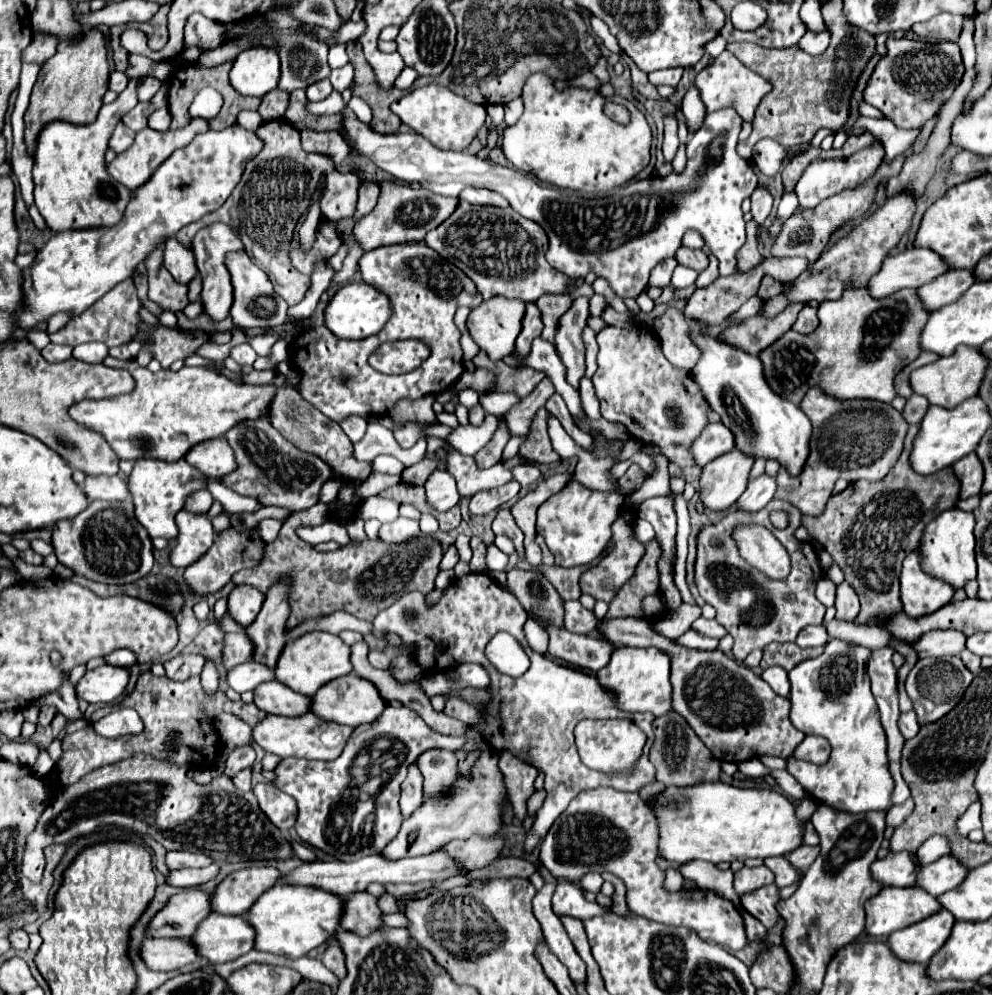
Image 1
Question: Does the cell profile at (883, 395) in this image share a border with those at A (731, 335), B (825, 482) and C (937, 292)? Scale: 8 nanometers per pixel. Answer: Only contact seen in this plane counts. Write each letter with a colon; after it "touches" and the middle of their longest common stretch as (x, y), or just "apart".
A: touches (775, 340)
B: touches (841, 400)
C: touches (921, 302)

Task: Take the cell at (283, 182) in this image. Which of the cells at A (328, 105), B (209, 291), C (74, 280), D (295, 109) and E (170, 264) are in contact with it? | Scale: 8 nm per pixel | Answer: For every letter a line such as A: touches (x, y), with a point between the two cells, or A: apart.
A: apart
B: touches (228, 226)
C: touches (233, 188)
D: touches (291, 124)
E: touches (183, 245)

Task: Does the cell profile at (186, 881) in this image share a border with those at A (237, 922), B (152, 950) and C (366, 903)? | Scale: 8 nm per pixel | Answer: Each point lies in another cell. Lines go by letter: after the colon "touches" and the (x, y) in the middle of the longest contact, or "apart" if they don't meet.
A: apart
B: apart
C: apart

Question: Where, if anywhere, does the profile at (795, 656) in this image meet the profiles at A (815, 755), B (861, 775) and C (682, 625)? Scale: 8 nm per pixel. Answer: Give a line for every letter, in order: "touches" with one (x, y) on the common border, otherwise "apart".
A: apart
B: touches (808, 659)
C: apart

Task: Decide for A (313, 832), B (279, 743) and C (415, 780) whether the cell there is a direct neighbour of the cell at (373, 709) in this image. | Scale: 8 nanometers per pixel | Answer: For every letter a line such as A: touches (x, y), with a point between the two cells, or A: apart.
A: touches (372, 721)
B: touches (331, 721)
C: apart

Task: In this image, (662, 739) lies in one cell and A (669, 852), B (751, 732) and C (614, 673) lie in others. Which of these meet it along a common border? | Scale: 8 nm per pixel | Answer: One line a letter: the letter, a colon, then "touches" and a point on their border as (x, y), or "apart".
A: touches (692, 785)
B: touches (697, 735)
C: touches (663, 714)

